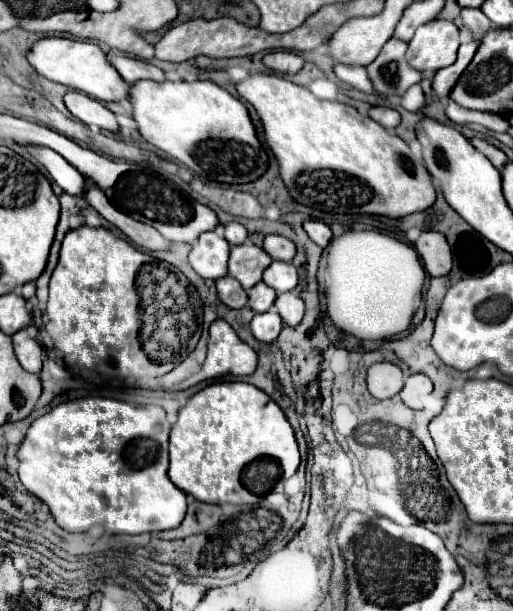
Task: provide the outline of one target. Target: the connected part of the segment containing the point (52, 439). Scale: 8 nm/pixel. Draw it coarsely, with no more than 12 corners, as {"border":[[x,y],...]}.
{"border":[[94,396],[16,454],[66,532],[176,528],[164,408]]}

